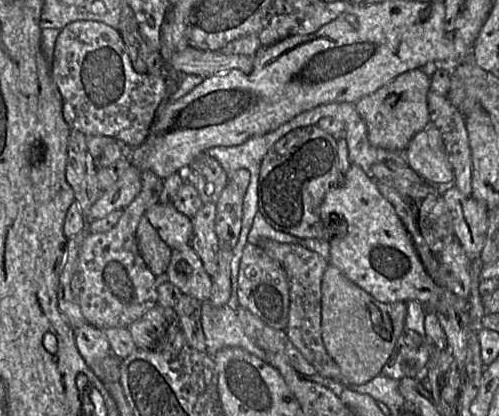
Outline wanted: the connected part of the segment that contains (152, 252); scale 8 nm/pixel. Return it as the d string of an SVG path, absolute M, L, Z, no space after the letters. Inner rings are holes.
M144 215L136 229L136 242L139 253L151 272L155 276L166 273L173 250L160 238Z

